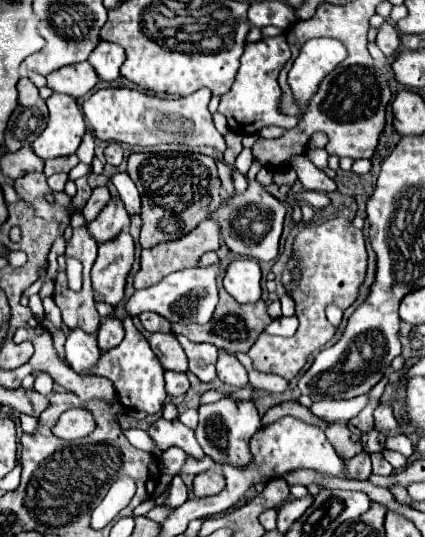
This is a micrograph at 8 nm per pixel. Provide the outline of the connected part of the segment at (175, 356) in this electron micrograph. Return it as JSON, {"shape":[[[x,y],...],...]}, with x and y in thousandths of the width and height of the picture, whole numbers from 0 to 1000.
{"shape":[[[325,588],[311,592],[318,607],[327,607],[327,618],[351,637],[355,652],[365,655],[369,670],[388,689],[407,693],[440,693],[440,663],[421,641],[421,633],[407,622],[355,622],[346,615],[332,615],[332,600]]]}

